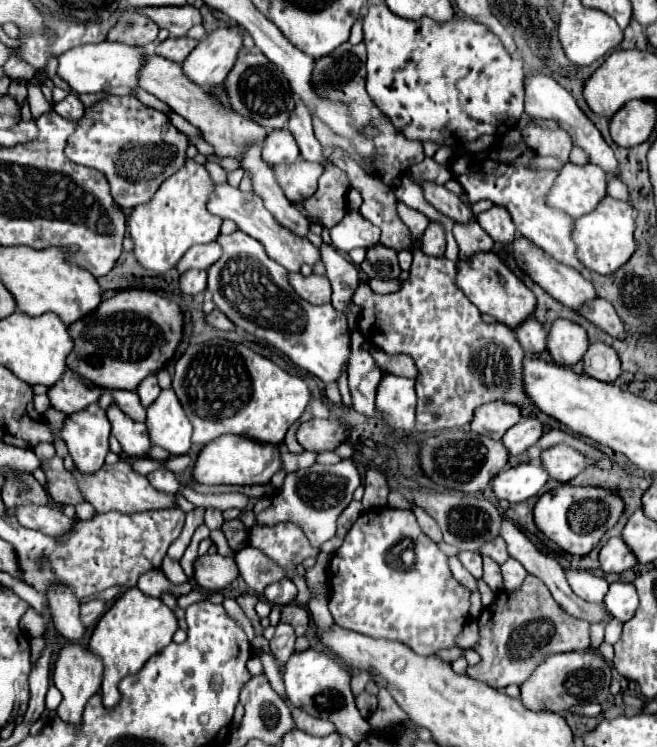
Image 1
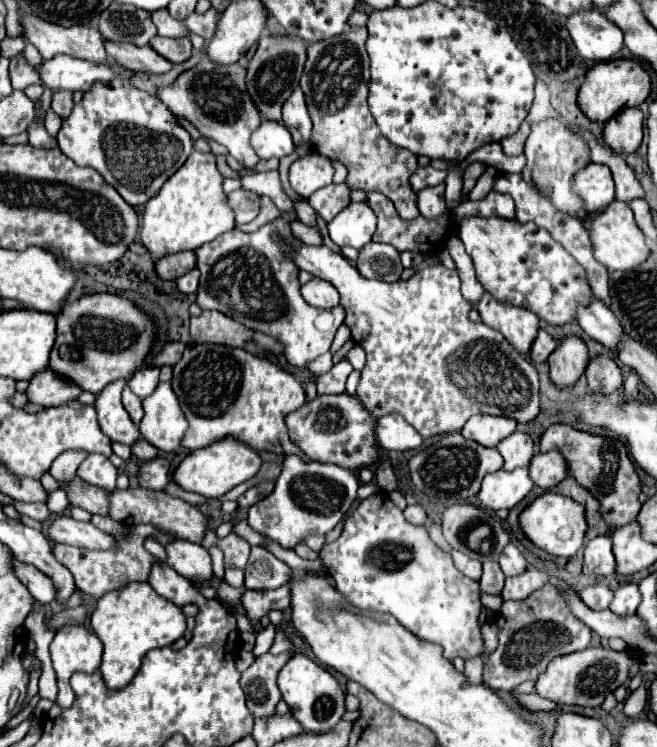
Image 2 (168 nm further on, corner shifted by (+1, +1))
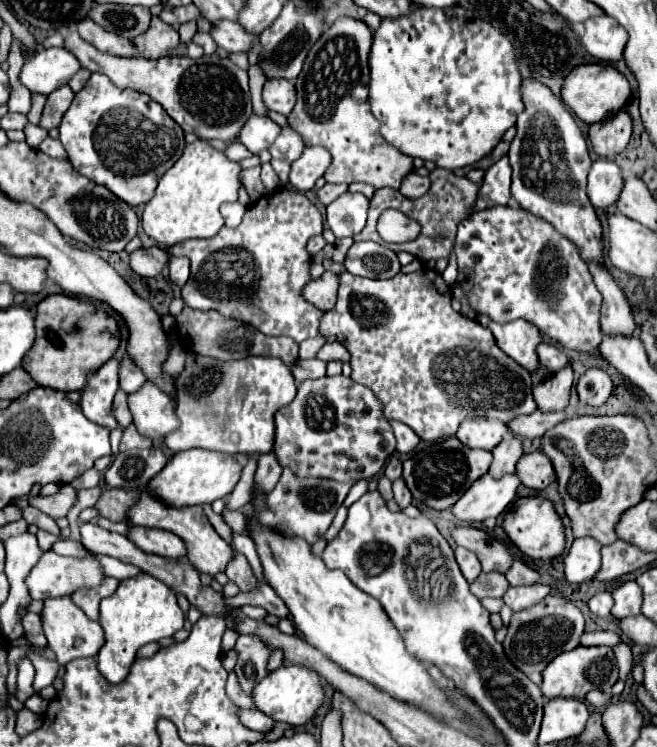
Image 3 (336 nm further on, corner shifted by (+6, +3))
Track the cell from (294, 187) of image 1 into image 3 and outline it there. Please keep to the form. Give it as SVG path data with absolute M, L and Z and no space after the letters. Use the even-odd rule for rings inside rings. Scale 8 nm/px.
M304 148L302 156L292 162L292 170L290 170L290 184L300 190L300 192L308 192L314 188L316 180L320 176L324 176L324 172L328 170L332 162L332 156L326 148Z

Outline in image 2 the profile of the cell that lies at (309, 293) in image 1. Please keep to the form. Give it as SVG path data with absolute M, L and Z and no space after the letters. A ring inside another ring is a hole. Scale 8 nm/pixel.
M313 278L307 284L303 284L301 294L315 308L333 308L339 304L337 288L321 278Z

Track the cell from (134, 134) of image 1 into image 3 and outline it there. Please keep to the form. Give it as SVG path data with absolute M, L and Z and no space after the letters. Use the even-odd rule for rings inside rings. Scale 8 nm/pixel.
M104 74L88 78L58 130L72 166L130 206L146 204L154 196L158 180L176 164L186 146L182 128L164 114L158 102L136 90L114 86Z

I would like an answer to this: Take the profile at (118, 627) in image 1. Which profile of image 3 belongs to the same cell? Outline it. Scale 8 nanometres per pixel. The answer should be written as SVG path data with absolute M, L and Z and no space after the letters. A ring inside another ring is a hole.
M140 572L134 578L122 580L116 592L100 602L100 626L104 628L106 642L98 652L98 670L110 684L120 684L136 658L140 646L148 642L158 642L162 638L172 638L184 628L184 612L176 602L176 594L162 580Z

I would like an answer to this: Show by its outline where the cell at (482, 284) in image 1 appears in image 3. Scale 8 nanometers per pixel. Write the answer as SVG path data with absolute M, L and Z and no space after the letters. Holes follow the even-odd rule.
M478 314L476 322L480 322L484 328L492 330L498 346L510 358L514 358L520 366L524 366L530 372L536 370L536 366L538 366L536 346L542 342L540 330L536 326L532 326L526 320L512 320L506 324L498 324L486 314Z

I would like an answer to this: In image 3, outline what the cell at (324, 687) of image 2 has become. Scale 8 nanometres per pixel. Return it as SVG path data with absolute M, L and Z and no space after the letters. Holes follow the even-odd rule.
M284 664L274 672L270 672L268 678L260 682L260 688L256 688L256 694L252 696L260 712L268 714L278 722L286 722L292 726L302 726L310 722L316 716L318 708L324 704L324 698L326 698L326 692L324 692L322 678L314 670L300 664Z

